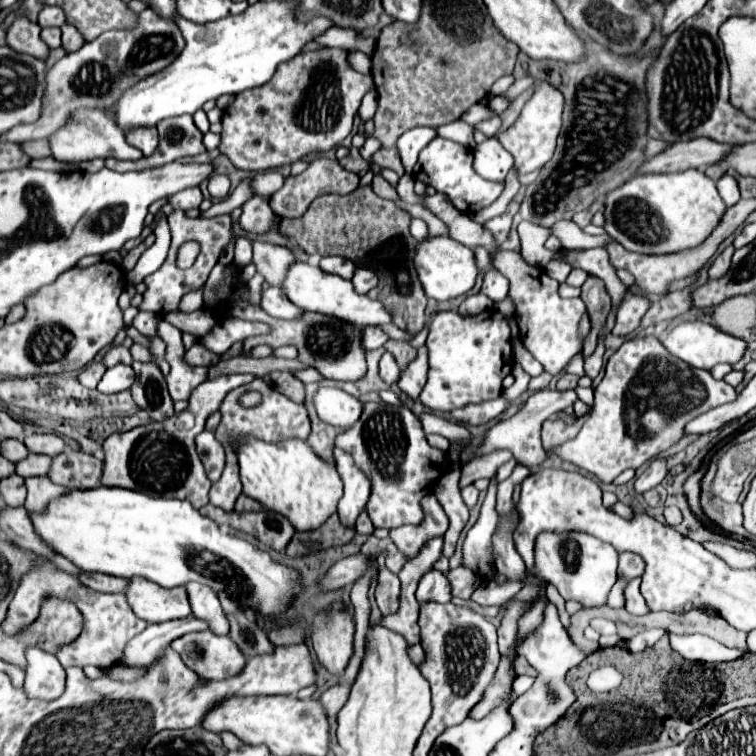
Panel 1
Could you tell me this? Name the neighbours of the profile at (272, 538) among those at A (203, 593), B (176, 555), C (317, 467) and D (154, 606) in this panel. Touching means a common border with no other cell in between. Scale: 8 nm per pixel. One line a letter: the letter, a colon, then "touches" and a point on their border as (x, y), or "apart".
A: apart
B: touches (216, 523)
C: touches (282, 516)
D: apart

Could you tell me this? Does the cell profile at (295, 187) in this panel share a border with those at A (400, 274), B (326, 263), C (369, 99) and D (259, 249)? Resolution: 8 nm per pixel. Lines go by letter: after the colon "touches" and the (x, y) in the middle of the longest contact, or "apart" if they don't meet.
A: touches (316, 198)
B: apart
C: apart
D: apart

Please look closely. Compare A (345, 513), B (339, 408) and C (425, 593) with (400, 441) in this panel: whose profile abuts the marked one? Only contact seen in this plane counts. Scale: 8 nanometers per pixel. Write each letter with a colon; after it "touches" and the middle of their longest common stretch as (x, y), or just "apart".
A: touches (359, 469)
B: touches (358, 419)
C: apart

